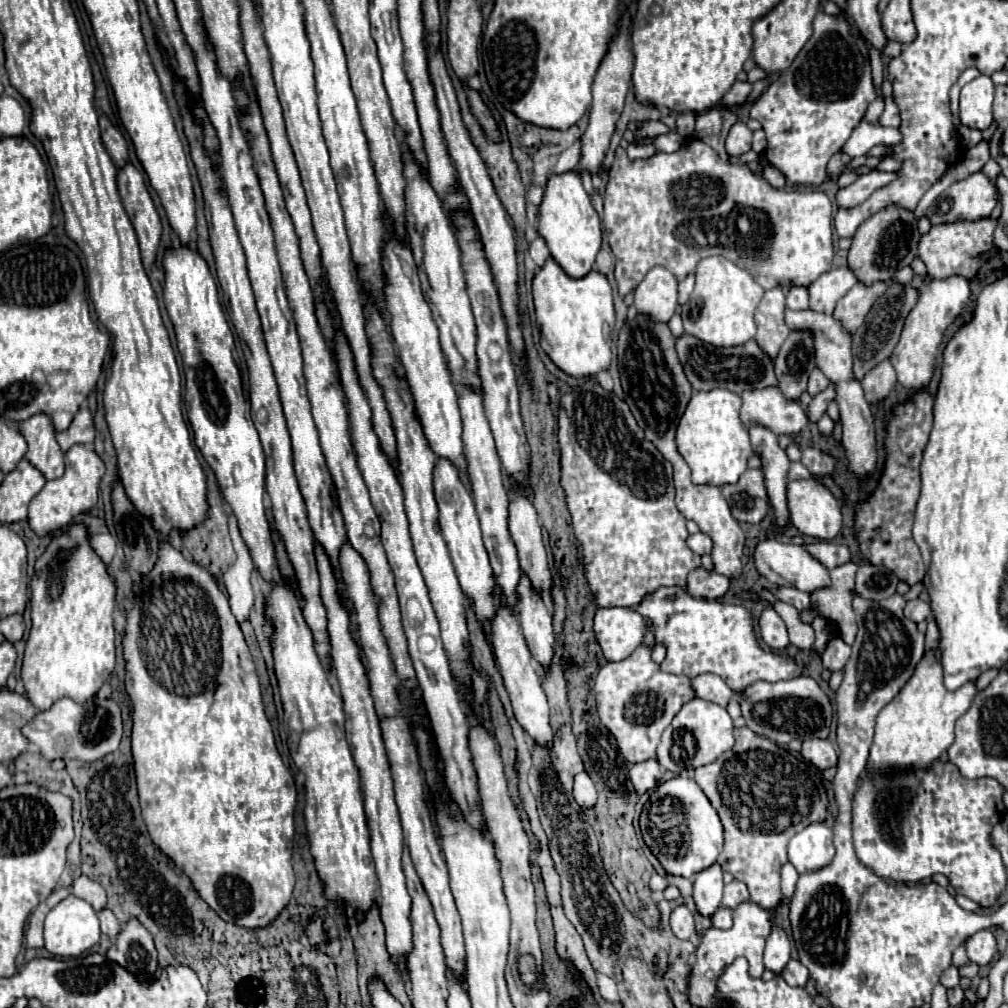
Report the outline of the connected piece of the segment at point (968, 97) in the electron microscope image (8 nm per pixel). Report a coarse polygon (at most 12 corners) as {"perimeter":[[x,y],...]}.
{"perimeter":[[979,75],[961,89],[961,125],[985,131],[995,85]]}

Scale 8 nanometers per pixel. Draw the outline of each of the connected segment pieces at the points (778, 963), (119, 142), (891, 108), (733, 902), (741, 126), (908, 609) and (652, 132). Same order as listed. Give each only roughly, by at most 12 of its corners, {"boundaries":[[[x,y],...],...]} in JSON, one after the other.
{"boundaries":[[[773,925],[765,945],[765,967],[773,973],[791,959],[791,943]],[[99,117],[101,137],[115,167],[127,165],[127,143],[123,135]],[[885,97],[885,111],[879,117],[883,127],[899,127],[899,107]],[[743,881],[725,885],[723,905],[735,909],[749,899]],[[737,121],[727,135],[729,155],[751,151],[753,131]],[[907,601],[905,617],[919,623],[931,617],[929,603]],[[645,121],[637,129],[639,137],[655,137],[671,129],[661,121]]]}

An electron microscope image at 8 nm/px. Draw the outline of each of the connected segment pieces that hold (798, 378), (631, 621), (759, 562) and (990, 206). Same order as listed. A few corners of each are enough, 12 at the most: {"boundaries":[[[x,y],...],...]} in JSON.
{"boundaries":[[[793,329],[775,357],[779,389],[797,399],[815,369],[813,335]],[[629,607],[595,613],[597,641],[609,661],[643,643],[645,617]],[[761,541],[757,571],[775,585],[813,593],[829,569],[803,545]],[[979,171],[927,209],[931,225],[989,217],[997,187]]]}

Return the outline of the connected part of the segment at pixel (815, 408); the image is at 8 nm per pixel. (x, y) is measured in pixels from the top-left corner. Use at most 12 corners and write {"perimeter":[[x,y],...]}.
{"perimeter":[[835,385],[815,395],[809,403],[809,419],[819,421],[829,401],[835,399]]}

